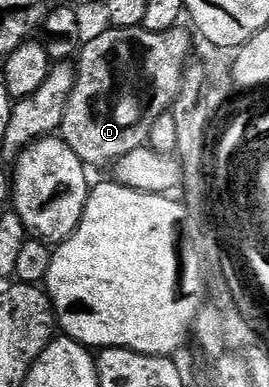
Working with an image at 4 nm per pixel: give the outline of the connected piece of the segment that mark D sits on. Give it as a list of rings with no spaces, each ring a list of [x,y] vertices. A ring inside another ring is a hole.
[[[106,27],[103,33],[96,34],[91,41],[89,38],[83,44],[76,58],[74,90],[68,99],[68,107],[64,111],[60,130],[62,140],[68,143],[68,147],[72,147],[72,151],[76,151],[83,165],[113,166],[129,152],[149,142],[156,119],[160,119],[160,115],[173,106],[182,89],[186,70],[191,64],[190,52],[194,49],[194,41],[190,38],[191,30],[182,28],[175,27],[163,33],[153,33],[141,27],[136,29]]]

